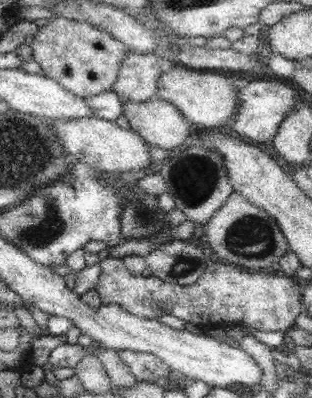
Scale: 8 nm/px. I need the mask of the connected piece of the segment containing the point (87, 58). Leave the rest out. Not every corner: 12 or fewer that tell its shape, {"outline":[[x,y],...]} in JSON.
{"outline":[[84,20],[29,46],[41,76],[82,99],[114,91],[134,53]]}

